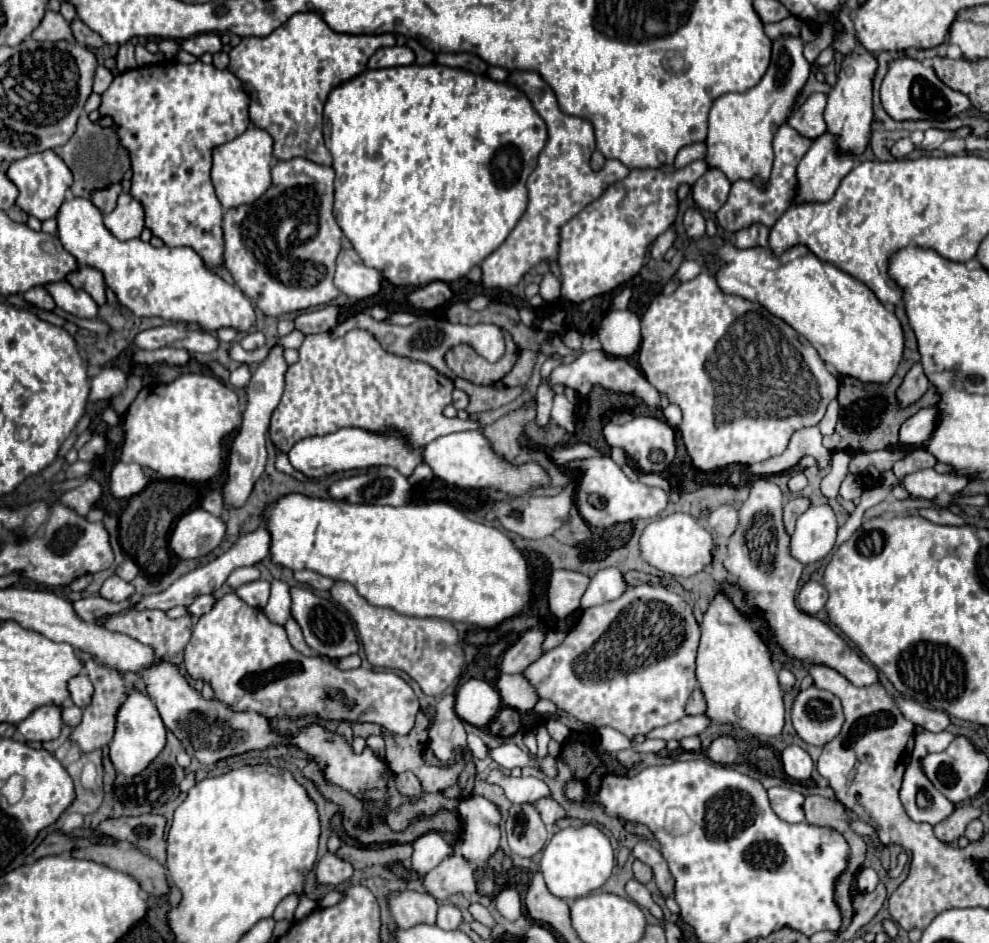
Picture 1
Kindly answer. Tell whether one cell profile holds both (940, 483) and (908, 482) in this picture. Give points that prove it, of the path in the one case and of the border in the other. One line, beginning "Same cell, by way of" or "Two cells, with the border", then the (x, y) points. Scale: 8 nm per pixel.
Same cell, by way of (939, 482)

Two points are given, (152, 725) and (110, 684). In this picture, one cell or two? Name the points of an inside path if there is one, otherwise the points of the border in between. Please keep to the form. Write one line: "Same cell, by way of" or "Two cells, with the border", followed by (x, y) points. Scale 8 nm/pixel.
Two cells, with the border (109, 745), (115, 732), (118, 708), (125, 700), (127, 687), (130, 686)

